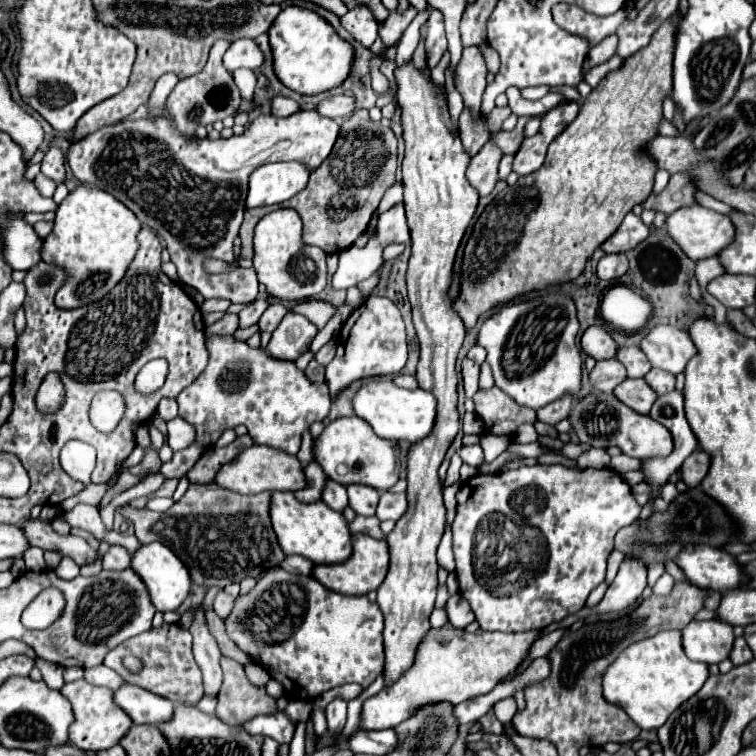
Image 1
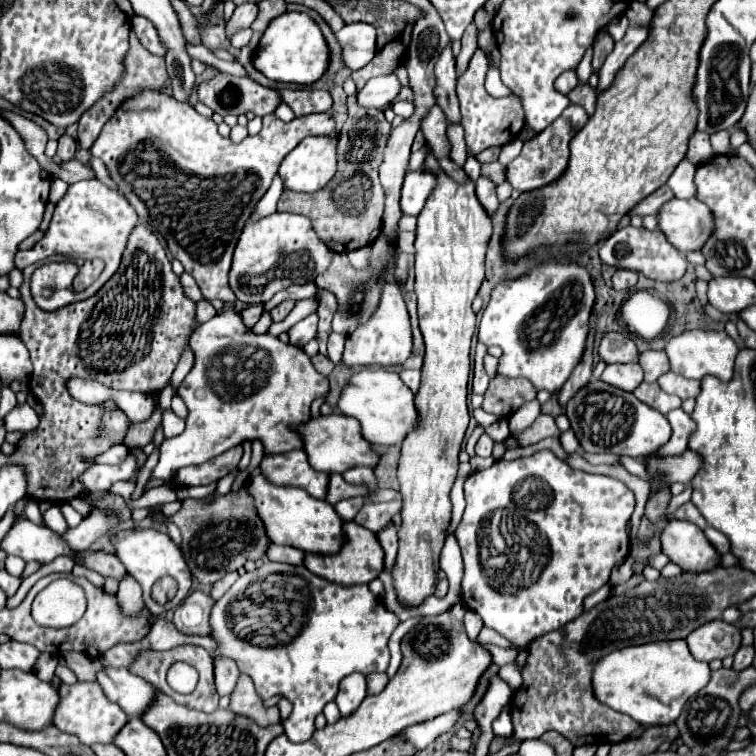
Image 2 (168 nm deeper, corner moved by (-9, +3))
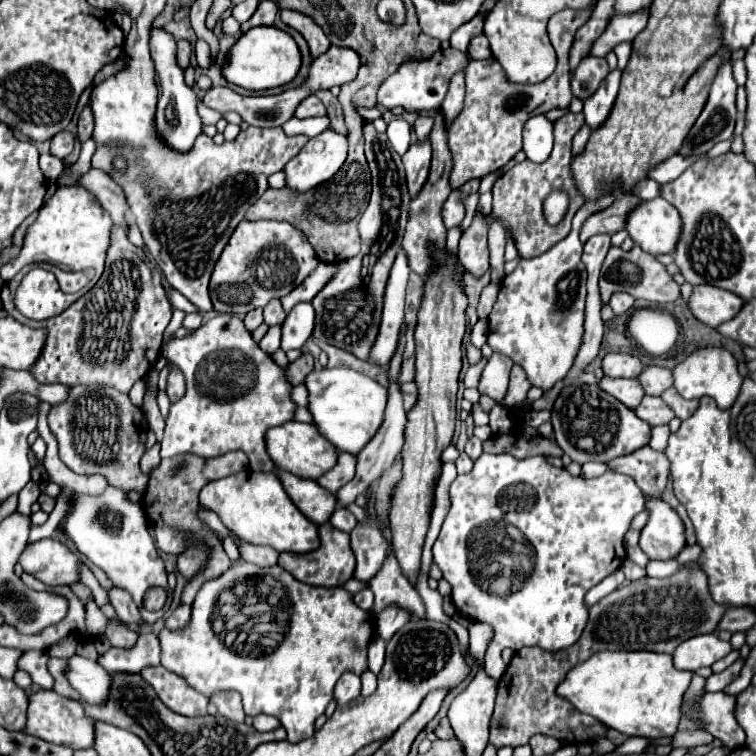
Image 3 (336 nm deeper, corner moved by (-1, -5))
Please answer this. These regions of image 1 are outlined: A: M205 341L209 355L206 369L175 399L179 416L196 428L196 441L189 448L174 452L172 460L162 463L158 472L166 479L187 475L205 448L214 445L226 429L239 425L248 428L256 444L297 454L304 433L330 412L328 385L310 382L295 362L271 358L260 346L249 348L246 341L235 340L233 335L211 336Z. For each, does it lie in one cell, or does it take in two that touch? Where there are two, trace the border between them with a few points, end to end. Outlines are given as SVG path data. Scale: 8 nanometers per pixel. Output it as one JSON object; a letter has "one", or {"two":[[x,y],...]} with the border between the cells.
{"A":"one"}

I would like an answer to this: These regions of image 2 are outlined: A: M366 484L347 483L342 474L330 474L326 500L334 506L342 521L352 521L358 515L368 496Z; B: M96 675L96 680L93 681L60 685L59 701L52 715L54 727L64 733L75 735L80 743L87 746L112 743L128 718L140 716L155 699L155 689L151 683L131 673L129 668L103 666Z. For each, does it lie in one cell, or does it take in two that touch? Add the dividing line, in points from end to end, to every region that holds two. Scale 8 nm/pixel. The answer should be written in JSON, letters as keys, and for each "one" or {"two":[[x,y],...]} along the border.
{"A":{"two":[[366,498],[362,496],[344,498],[338,500],[333,505]]},"B":{"two":[[96,680],[102,692],[128,717]]}}

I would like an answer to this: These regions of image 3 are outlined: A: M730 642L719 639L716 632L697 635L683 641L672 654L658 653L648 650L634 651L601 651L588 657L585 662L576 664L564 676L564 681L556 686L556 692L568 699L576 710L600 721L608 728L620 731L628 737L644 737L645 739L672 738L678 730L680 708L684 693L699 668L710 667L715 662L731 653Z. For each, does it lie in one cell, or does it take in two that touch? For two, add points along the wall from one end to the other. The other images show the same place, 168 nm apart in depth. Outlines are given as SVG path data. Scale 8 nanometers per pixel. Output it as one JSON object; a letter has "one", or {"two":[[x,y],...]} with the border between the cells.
{"A":{"two":[[672,654],[672,663],[675,667],[690,670],[694,673]]}}

